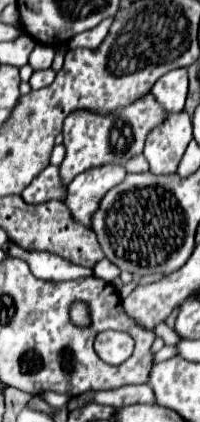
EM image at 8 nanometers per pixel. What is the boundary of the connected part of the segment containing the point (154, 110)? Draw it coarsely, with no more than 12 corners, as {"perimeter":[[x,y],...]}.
{"perimeter":[[151,97],[117,115],[65,119],[63,185],[143,151],[167,111]]}

